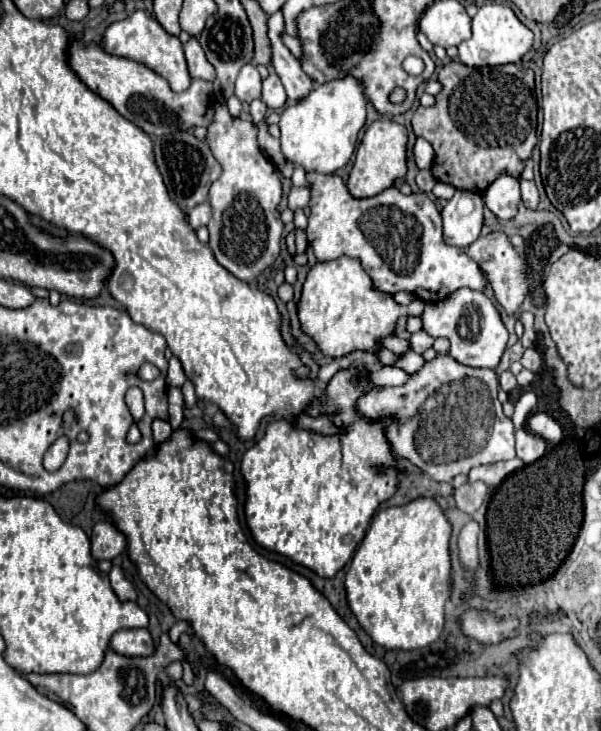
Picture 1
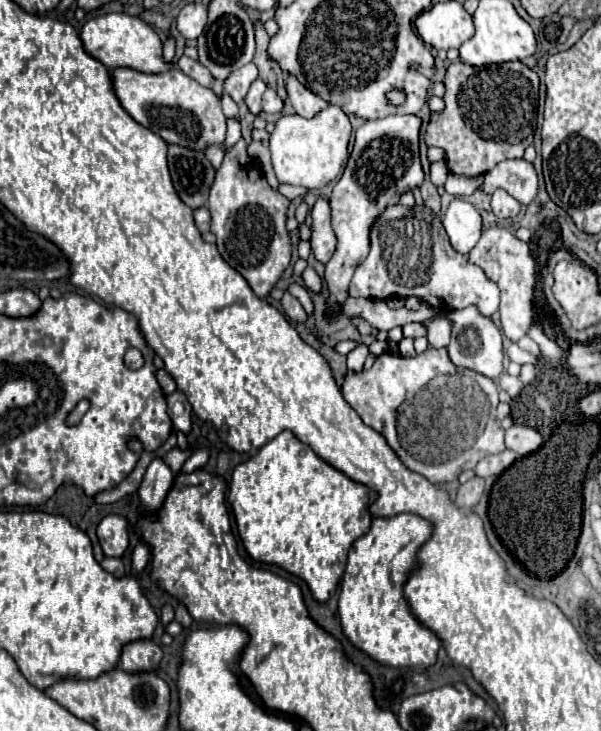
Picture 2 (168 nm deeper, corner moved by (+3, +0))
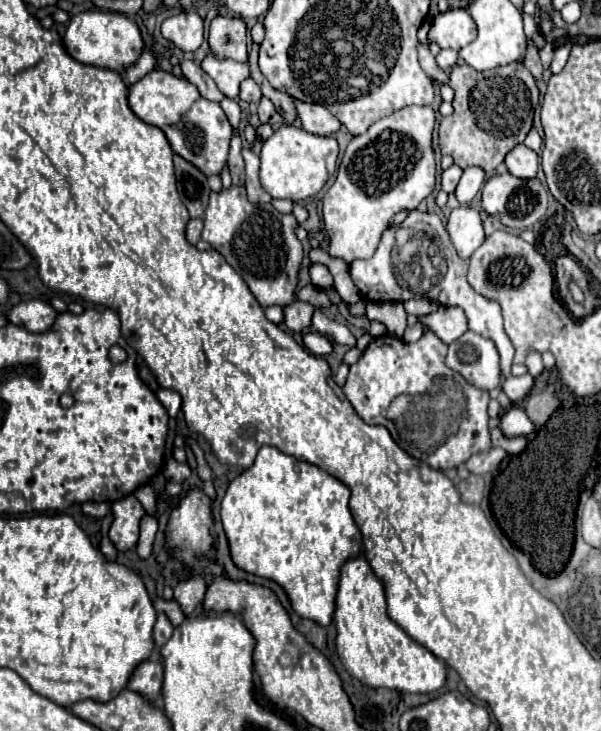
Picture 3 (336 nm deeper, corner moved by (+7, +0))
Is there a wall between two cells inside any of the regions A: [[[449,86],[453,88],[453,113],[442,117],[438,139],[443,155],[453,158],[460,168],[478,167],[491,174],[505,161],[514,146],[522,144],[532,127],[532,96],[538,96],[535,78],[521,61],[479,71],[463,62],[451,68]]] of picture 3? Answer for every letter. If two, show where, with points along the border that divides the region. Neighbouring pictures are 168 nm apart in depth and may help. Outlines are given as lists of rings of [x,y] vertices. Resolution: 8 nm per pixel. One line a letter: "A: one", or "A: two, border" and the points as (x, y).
A: one

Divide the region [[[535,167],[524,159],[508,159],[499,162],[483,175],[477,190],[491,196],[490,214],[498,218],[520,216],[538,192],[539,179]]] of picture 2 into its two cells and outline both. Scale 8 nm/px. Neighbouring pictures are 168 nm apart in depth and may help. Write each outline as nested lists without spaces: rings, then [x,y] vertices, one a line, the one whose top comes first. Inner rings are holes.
[[[508,159],[499,162],[483,175],[482,185],[477,190],[484,194],[493,194],[495,190],[506,190],[527,207],[538,192],[539,179],[535,167],[524,159]]]
[[[495,190],[491,195],[490,214],[496,214],[498,218],[514,218],[518,214],[518,210],[520,210],[518,215],[520,216],[523,210],[520,202],[513,196],[510,196],[506,190]]]

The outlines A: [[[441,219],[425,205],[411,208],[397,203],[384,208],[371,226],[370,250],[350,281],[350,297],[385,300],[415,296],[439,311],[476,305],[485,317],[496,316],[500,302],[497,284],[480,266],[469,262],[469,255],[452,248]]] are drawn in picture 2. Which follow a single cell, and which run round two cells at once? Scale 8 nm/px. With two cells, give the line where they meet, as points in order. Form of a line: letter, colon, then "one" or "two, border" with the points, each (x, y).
A: one

